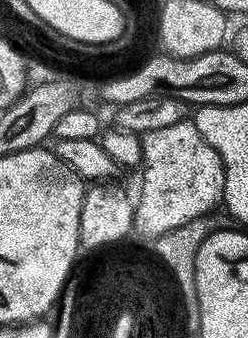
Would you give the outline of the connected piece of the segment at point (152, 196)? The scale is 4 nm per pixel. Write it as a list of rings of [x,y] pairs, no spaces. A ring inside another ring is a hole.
[[[190,119],[143,134],[141,147],[144,172],[134,205],[134,225],[139,227],[142,237],[157,239],[216,209],[225,192],[223,162]]]

